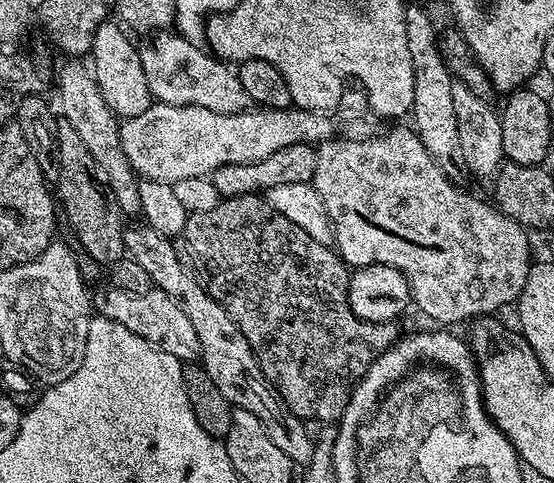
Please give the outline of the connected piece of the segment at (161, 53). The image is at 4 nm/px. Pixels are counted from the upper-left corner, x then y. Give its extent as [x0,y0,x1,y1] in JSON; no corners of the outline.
[140,31,251,114]

